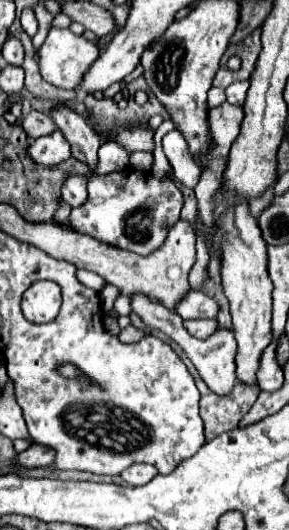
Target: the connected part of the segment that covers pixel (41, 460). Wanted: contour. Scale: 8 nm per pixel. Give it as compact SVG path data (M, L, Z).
M32 444L28 450L16 454L16 464L20 468L46 468L54 462L54 452L50 452L50 448L46 446L40 446L40 444Z

